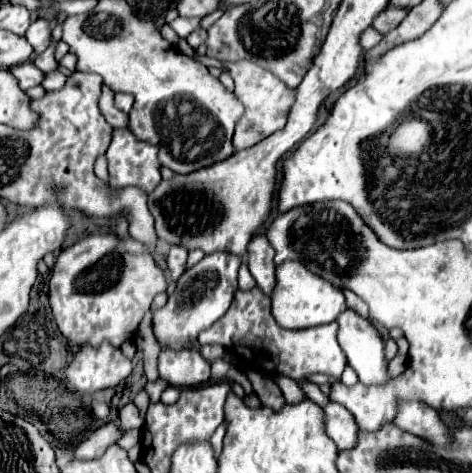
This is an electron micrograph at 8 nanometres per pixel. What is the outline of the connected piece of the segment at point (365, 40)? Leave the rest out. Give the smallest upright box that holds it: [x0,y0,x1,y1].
[360,28,384,50]

